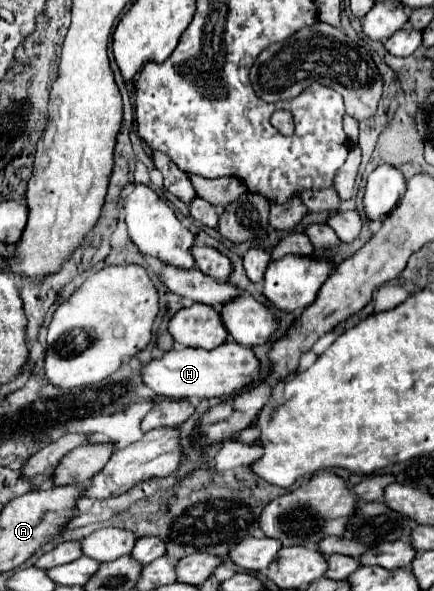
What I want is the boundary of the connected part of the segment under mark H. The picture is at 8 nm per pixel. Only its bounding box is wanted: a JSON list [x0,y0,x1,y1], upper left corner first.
[142,343,258,399]

